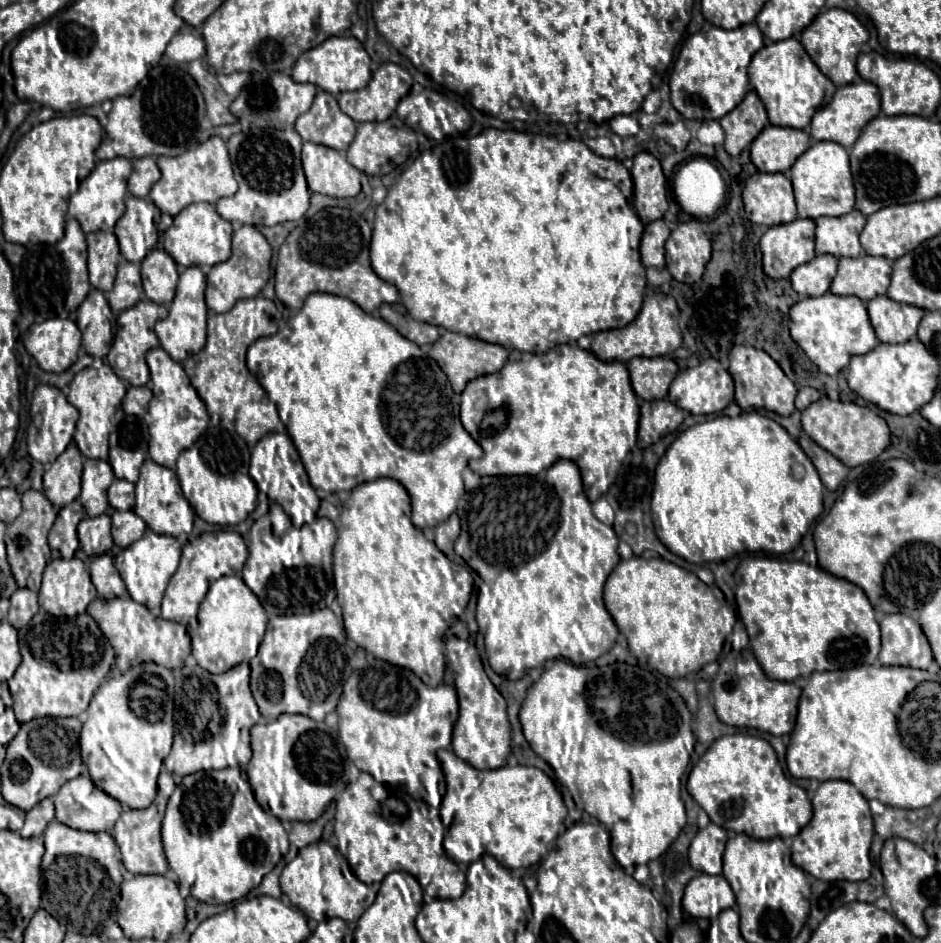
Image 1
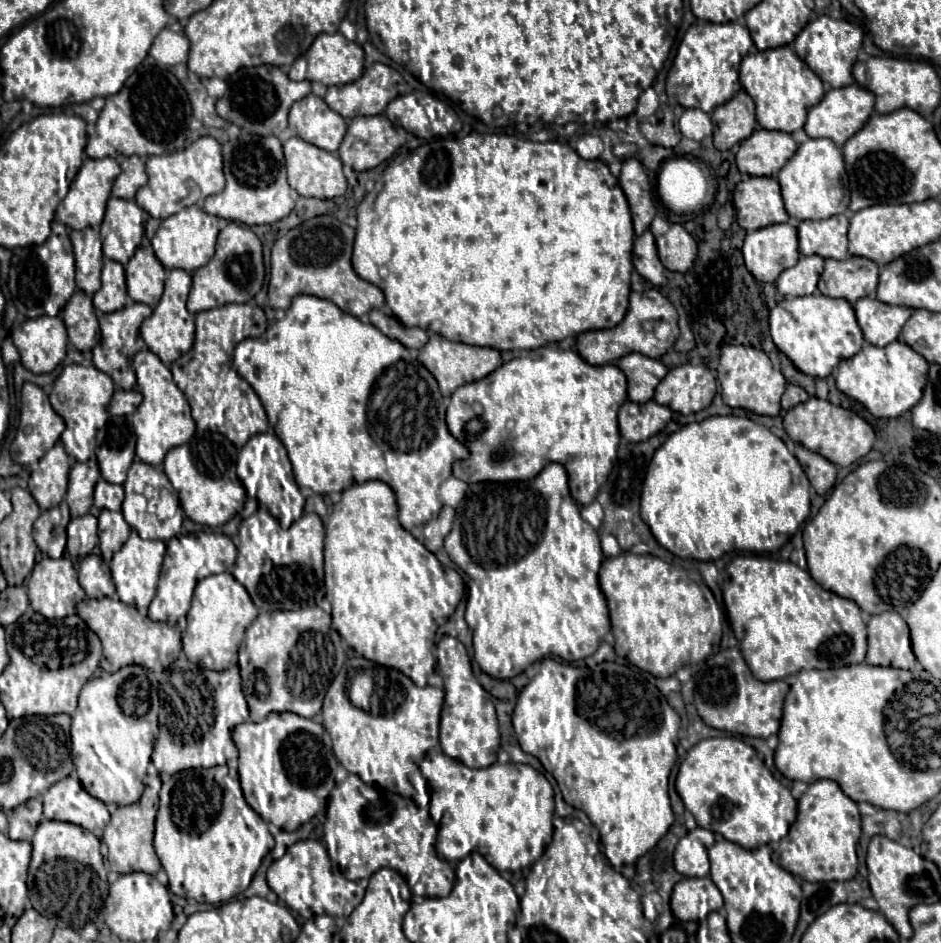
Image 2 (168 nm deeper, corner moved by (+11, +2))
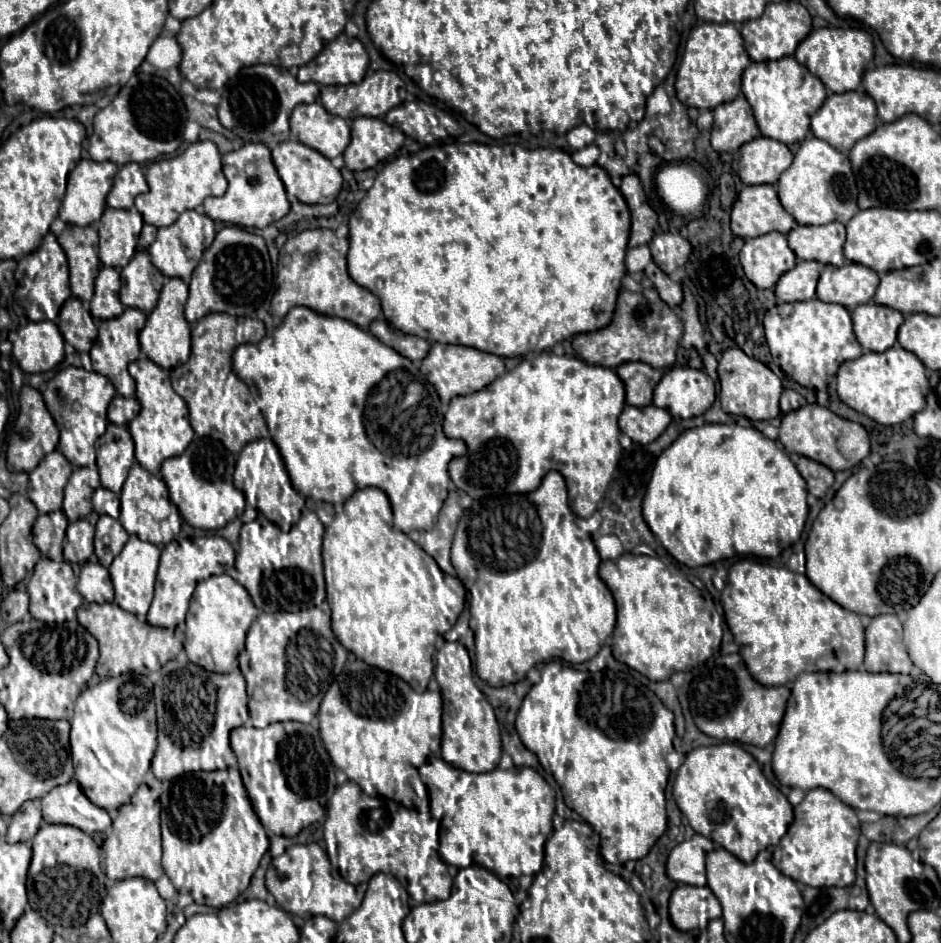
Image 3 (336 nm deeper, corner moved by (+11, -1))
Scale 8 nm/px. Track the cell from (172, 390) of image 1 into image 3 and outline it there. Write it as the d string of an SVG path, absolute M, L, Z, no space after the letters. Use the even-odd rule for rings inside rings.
M139 358L129 364L129 374L137 384L137 400L141 412L133 422L129 422L129 432L135 442L135 458L151 474L159 474L161 462L165 458L183 454L183 450L193 440L193 428L189 424L189 412L185 400L171 388L169 376L149 358Z

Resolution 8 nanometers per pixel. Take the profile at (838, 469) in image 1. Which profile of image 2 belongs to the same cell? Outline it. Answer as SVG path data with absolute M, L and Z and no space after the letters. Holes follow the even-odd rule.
M795 445L795 457L799 459L813 489L819 495L825 495L827 491L833 489L835 479L837 479L837 467L833 463L829 463L825 457L821 457L821 455L817 455L801 445Z

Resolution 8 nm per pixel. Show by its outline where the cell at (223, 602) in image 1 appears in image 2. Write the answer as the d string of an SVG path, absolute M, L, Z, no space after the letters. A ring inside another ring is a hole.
M219 573L219 575L209 575L209 577L201 579L201 583L197 583L197 587L195 587L193 603L187 613L187 631L183 637L183 651L185 651L187 659L191 663L197 663L201 669L215 669L215 671L227 669L237 659L237 651L245 637L245 629L249 627L249 623L253 623L255 617L257 617L257 607L249 599L249 593L245 591L245 587L241 583L237 583L233 575Z

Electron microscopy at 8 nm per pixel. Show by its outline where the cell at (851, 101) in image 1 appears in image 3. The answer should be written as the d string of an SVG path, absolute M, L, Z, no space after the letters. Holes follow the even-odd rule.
M853 90L853 92L845 92L845 94L831 94L825 104L821 106L821 110L817 110L817 114L813 114L811 118L811 132L829 142L831 146L837 146L837 150L841 150L843 154L847 154L853 144L865 136L869 136L875 128L877 128L877 110L875 110L875 102L873 98L869 98L869 94L865 94L865 90Z

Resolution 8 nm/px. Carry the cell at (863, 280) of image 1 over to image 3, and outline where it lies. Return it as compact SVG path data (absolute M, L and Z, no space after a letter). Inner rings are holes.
M847 262L845 266L823 266L817 284L817 298L835 302L849 310L873 298L879 284L877 272L867 266Z

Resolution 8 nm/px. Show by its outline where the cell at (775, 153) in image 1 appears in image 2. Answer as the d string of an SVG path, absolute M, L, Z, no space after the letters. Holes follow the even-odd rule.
M757 129L745 139L737 151L737 167L747 175L775 177L791 159L797 143L789 133Z

